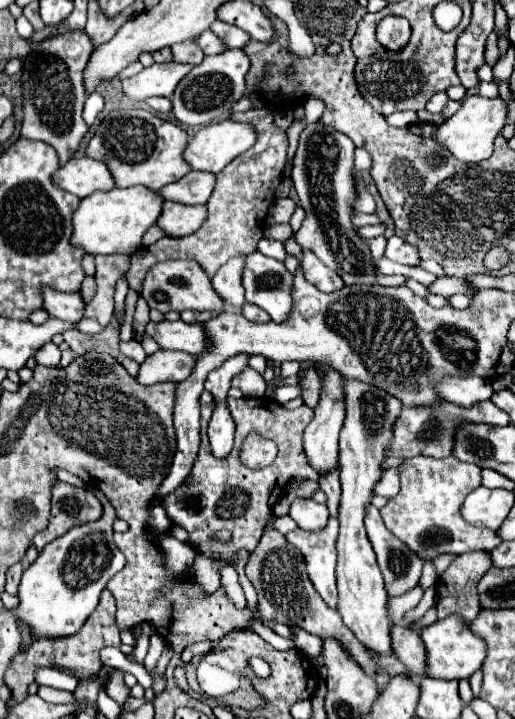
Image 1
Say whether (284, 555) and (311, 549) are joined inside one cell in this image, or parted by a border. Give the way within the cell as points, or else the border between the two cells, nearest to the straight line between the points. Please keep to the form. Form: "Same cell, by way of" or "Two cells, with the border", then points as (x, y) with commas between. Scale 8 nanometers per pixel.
Two cells, with the border (285, 535), (288, 543), (292, 544), (292, 547), (297, 548), (300, 551), (300, 555), (303, 555), (308, 579), (313, 583), (319, 596), (326, 602)

